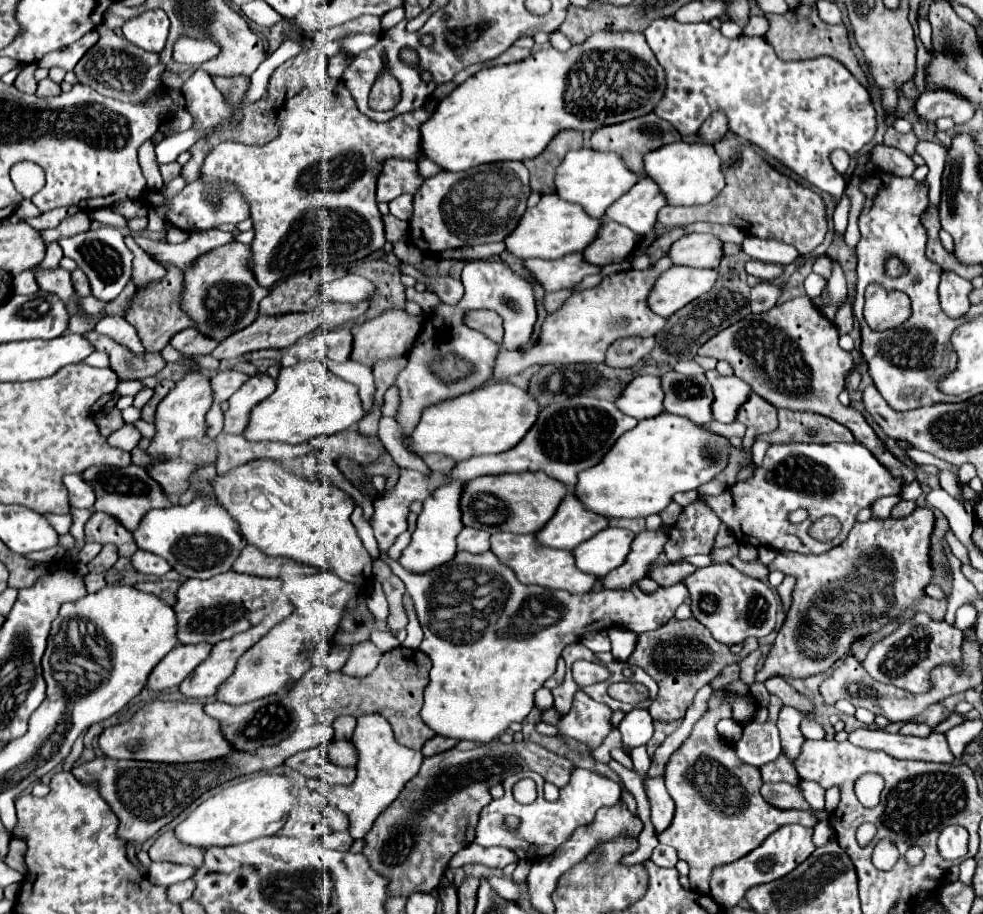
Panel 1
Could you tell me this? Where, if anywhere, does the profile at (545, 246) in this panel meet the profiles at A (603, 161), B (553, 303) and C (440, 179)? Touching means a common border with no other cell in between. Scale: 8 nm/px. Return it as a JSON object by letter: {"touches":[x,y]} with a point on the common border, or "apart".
{"A":{"touches":[579,204]},"B":"apart","C":{"touches":[517,225]}}

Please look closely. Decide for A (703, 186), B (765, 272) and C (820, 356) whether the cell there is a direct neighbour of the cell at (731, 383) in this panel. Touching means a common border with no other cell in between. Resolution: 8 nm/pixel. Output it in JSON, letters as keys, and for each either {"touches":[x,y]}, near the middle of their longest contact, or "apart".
{"A":"apart","B":"apart","C":{"touches":[744,381]}}

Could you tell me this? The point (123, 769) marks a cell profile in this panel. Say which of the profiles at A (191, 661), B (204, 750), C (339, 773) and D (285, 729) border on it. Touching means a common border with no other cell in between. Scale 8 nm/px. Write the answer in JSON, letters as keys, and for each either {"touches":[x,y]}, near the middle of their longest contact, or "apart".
{"A":"apart","B":{"touches":[166,762]},"C":{"touches":[302,750]},"D":{"touches":[267,745]}}

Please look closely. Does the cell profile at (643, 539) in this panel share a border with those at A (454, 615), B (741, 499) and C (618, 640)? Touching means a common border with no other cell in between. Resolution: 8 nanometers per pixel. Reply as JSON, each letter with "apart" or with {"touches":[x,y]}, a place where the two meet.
{"A":{"touches":[620,588]},"B":"apart","C":"apart"}

